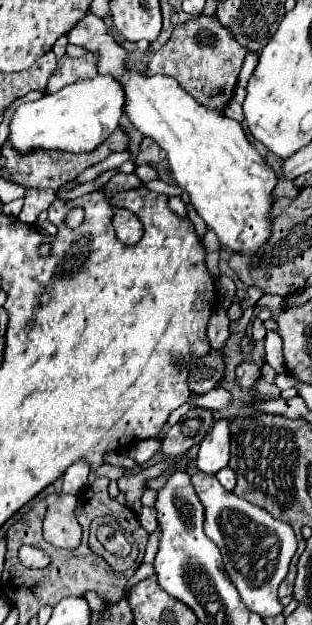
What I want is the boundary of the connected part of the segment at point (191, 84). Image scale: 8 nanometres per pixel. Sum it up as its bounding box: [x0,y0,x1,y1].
[148,16,244,112]

